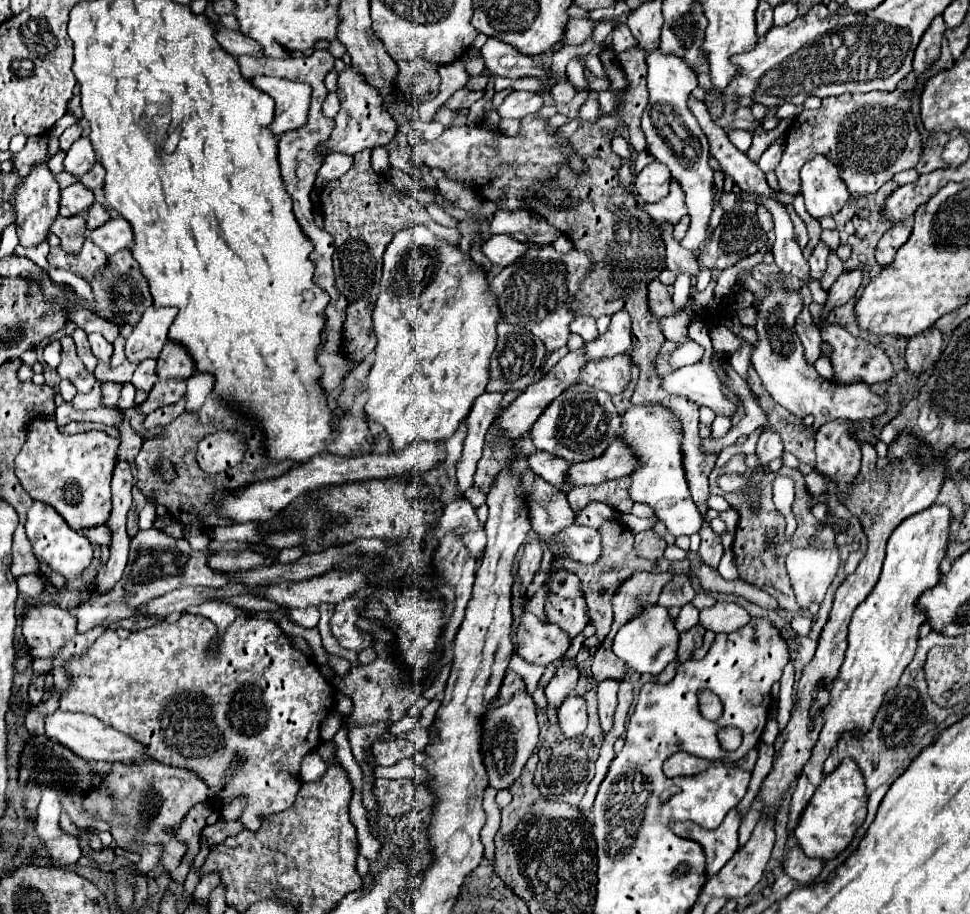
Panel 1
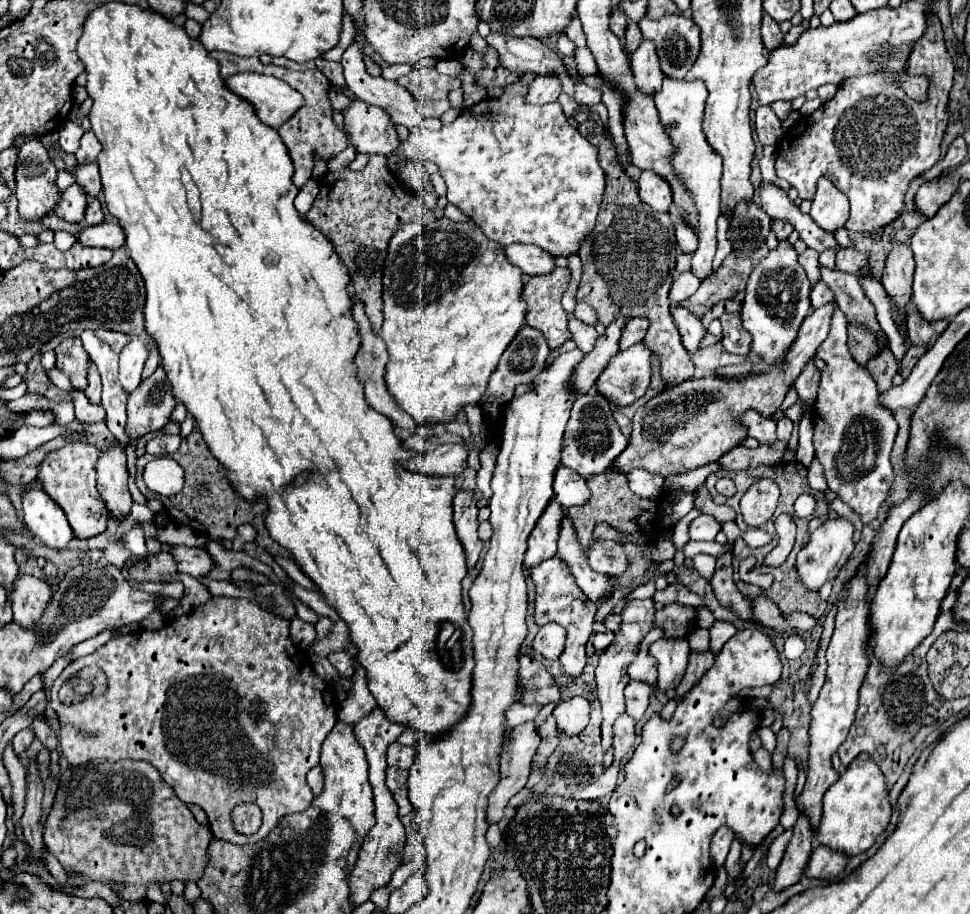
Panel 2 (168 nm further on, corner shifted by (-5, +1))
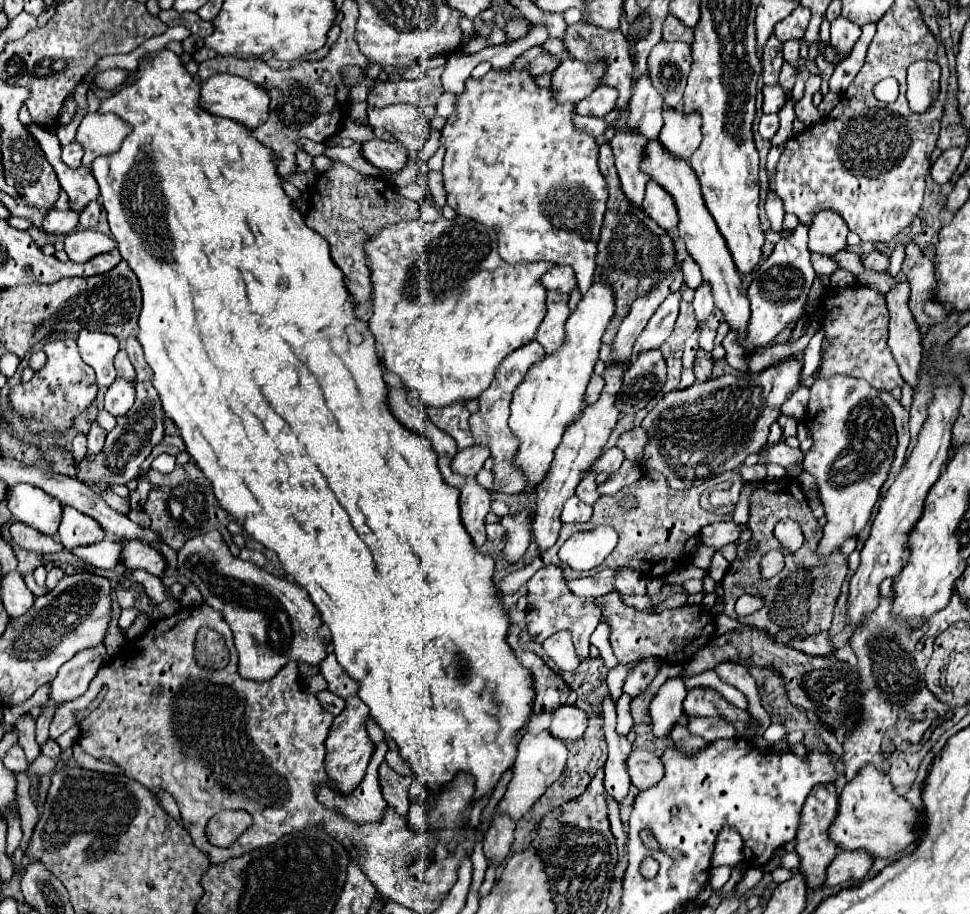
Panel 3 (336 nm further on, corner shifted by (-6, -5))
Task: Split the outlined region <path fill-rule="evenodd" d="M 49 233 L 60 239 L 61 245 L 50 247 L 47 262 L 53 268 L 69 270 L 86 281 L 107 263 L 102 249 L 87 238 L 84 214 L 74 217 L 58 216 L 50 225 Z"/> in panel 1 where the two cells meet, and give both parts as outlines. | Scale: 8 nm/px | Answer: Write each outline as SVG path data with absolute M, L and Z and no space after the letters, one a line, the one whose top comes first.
M84 214L74 217L58 216L50 225L49 233L55 234L60 239L63 250L76 253L82 249L82 244L87 238Z
M88 238L82 244L82 249L76 253L63 250L62 246L50 247L47 262L53 268L69 270L86 281L95 276L95 272L107 263L108 257L102 249L94 245Z

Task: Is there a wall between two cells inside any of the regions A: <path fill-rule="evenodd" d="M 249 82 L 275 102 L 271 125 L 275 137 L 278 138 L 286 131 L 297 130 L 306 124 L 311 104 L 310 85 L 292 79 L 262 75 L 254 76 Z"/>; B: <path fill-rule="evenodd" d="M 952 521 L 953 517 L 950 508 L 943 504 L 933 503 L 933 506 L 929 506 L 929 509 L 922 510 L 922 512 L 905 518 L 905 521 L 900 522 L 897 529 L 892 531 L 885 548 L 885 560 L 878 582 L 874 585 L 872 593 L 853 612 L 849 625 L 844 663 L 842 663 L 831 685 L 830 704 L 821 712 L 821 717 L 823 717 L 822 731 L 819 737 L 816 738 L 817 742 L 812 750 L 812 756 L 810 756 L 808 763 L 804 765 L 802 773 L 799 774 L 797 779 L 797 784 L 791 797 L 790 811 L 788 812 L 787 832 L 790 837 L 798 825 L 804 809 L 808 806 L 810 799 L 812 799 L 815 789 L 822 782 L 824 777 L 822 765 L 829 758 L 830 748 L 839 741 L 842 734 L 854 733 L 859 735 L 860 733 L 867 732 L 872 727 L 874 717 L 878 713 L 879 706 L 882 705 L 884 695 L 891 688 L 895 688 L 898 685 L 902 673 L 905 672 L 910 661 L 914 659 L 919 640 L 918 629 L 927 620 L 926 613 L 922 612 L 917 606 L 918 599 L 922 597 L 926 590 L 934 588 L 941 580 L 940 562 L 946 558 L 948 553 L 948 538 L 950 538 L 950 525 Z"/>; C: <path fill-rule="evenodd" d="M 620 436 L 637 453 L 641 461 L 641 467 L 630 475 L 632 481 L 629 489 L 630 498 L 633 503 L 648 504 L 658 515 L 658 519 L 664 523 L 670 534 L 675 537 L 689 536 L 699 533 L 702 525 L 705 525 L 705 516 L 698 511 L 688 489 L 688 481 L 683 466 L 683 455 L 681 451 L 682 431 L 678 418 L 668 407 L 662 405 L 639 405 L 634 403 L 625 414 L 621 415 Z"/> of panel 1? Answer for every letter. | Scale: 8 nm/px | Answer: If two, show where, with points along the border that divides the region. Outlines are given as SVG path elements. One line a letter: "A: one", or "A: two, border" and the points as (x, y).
A: one
B: one
C: one

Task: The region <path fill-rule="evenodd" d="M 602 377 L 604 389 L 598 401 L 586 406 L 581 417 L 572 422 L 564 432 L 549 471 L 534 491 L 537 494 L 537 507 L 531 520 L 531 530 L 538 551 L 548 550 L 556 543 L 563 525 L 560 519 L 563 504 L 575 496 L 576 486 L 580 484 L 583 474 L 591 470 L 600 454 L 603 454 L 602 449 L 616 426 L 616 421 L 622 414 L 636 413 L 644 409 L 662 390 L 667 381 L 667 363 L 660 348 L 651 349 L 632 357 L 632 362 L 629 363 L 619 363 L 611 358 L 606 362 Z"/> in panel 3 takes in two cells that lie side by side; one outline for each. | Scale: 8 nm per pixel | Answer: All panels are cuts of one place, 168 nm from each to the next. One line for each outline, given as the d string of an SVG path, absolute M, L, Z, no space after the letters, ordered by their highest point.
M660 348L651 349L632 357L631 365L626 369L623 376L623 388L619 390L615 407L621 414L631 414L644 409L656 394L664 387L667 381L667 363L664 360Z
M614 358L606 362L606 369L602 374L604 389L602 389L598 401L586 406L581 417L572 422L571 426L564 432L560 446L556 448L553 455L549 471L543 482L534 491L537 494L537 507L535 507L535 516L531 520L531 530L538 551L548 550L556 543L563 525L560 519L563 504L570 497L575 496L576 486L580 484L583 474L585 471L591 470L600 454L603 454L602 449L606 445L614 426L616 426L616 421L622 415L619 409L615 407L615 402L619 390L623 388L624 372L630 365L631 362L619 363Z

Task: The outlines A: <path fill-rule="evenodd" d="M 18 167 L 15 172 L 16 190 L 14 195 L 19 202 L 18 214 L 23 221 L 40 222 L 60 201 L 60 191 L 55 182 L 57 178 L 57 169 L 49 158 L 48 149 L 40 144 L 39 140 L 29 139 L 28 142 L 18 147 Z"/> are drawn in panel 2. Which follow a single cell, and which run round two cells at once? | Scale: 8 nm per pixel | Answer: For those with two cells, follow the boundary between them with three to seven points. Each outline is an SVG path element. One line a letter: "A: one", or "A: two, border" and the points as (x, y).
A: one

